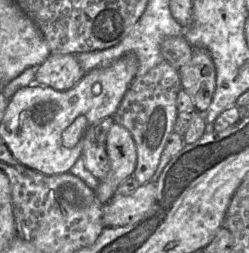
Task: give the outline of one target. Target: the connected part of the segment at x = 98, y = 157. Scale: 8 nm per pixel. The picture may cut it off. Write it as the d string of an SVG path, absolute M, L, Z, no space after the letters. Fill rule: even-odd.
M107 117L89 126L85 132L82 158L85 167L99 180L104 179L110 170L107 135L113 124L113 118Z

